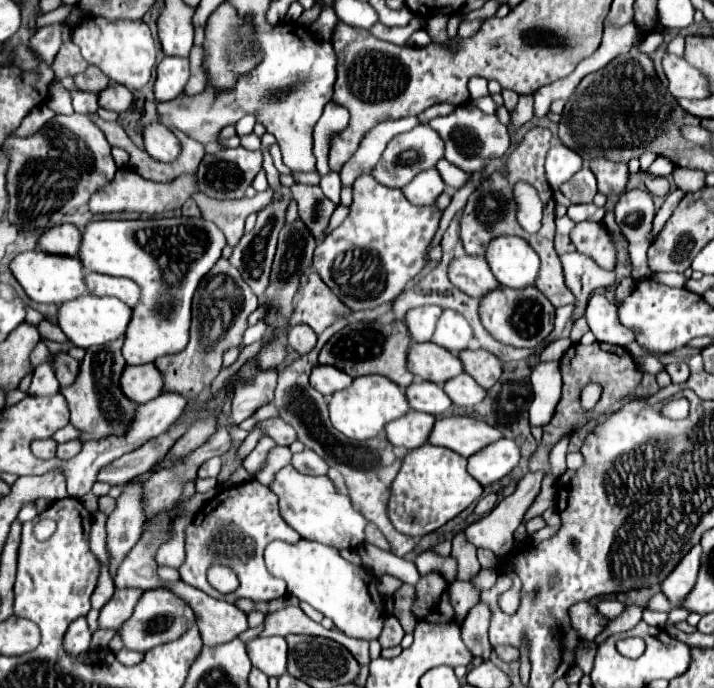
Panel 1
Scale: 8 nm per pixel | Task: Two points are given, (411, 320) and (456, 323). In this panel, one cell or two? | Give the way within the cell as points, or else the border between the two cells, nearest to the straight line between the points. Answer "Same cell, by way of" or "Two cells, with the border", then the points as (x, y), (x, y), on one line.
Two cells, with the border (431, 341), (436, 329), (436, 322), (440, 319), (443, 309)

